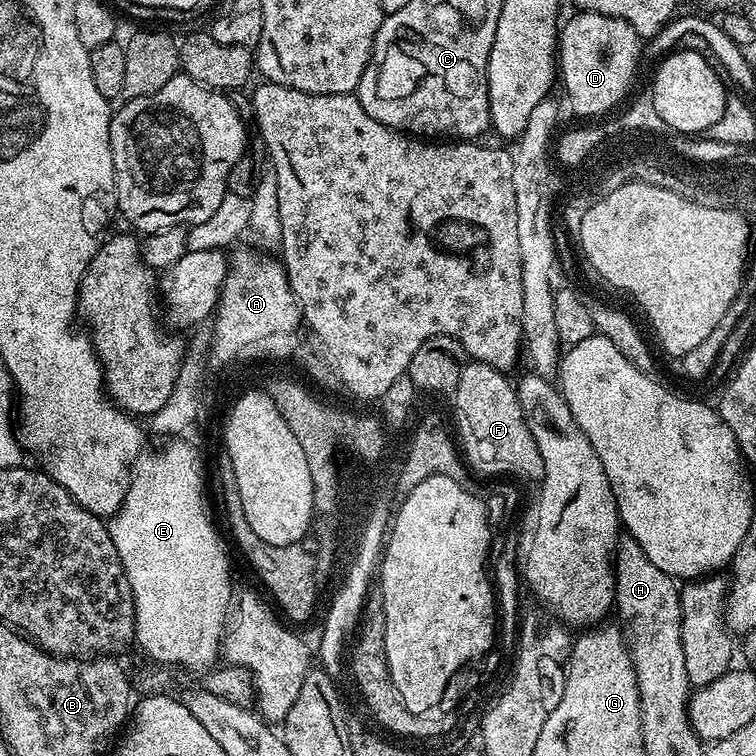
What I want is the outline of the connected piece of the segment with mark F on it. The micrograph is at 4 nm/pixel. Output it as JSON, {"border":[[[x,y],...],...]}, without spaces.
{"border":[[[465,363],[454,393],[460,432],[464,435],[462,448],[468,451],[469,461],[477,460],[480,464],[489,464],[496,472],[513,472],[539,482],[544,479],[542,454],[538,454],[538,442],[534,442],[534,434],[530,434],[530,426],[526,426],[516,389],[508,378],[489,364]]]}

